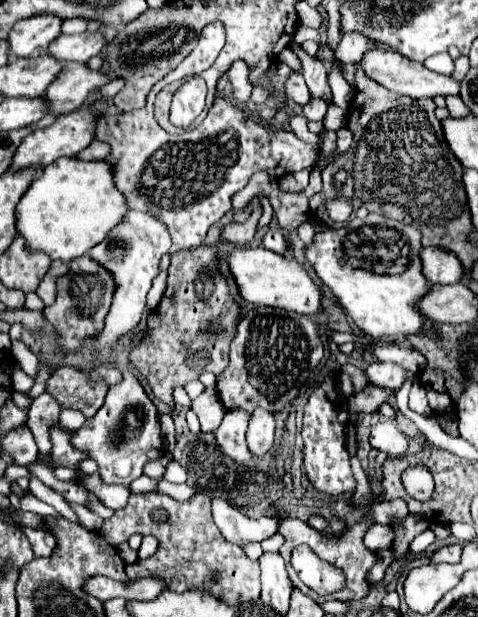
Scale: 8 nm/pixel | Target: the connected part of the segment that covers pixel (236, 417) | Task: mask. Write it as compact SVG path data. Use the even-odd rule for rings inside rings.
M227 411L221 425L215 431L219 447L239 465L247 465L251 461L251 453L245 443L249 413L245 411Z

